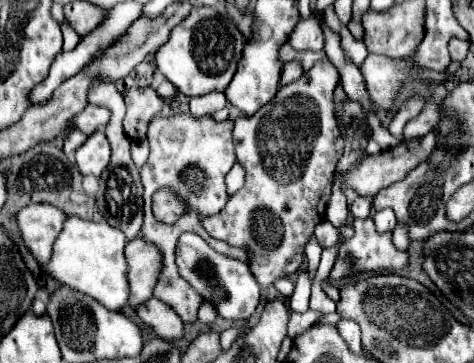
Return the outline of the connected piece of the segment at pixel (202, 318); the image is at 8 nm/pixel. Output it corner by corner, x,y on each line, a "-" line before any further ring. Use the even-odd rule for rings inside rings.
204,301
198,310
198,321
203,324
210,324
217,317
218,314
216,308
214,308
214,304

